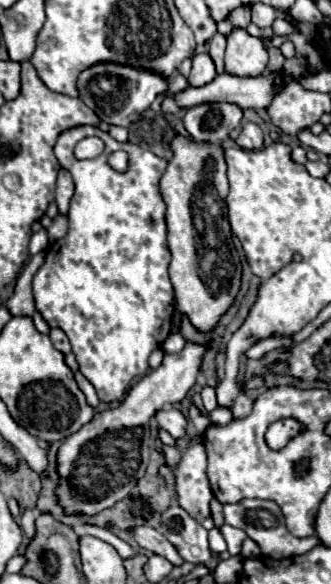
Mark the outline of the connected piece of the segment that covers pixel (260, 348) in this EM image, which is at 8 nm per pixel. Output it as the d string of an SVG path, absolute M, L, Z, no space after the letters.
M269 337L267 339L259 341L257 344L253 345L245 355L249 359L261 359L263 358L268 352L275 350L279 347L294 347L297 343L289 338L275 338Z

